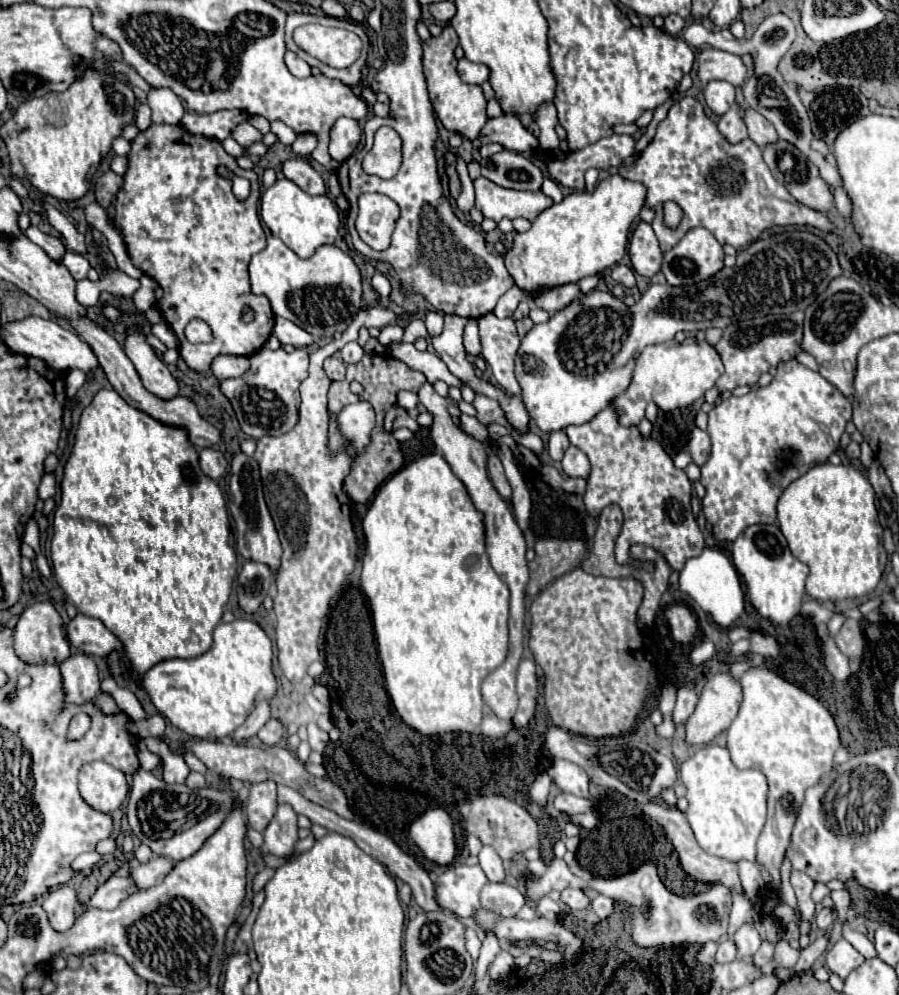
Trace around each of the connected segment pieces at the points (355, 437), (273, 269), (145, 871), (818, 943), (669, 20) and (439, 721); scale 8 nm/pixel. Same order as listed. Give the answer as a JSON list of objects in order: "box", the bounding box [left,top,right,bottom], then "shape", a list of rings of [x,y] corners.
[{"box":[337,400,375,452],"shape":[[[365,400],[349,404],[341,410],[337,420],[347,440],[351,440],[353,452],[361,452],[369,444],[369,434],[375,426],[375,414],[371,404]]]},{"box":[249,236,361,340],"shape":[[[269,236],[266,242],[265,250],[251,258],[249,276],[251,276],[251,290],[255,294],[269,298],[273,314],[287,318],[287,320],[295,322],[297,326],[303,326],[303,330],[307,330],[315,338],[327,336],[331,340],[339,322],[345,322],[345,328],[347,328],[361,306],[361,276],[359,276],[359,268],[351,260],[351,256],[341,252],[337,246],[321,246],[321,248],[317,248],[317,252],[311,258],[301,260],[279,238]]]},{"box":[129,856,173,890],"shape":[[[153,856],[147,864],[135,864],[129,868],[129,878],[135,882],[137,890],[147,890],[159,884],[173,868],[173,862],[163,856]]]},{"box":[795,936,827,974],"shape":[[[819,936],[817,940],[813,940],[807,948],[801,950],[799,960],[797,960],[797,964],[795,964],[797,972],[799,972],[799,974],[809,972],[811,966],[813,966],[813,962],[815,962],[815,960],[825,952],[825,950],[827,950],[827,938],[825,938],[825,936]]]},{"box":[663,14,685,36],"shape":[[[669,14],[667,18],[665,18],[665,26],[663,26],[671,36],[679,36],[681,32],[683,32],[683,28],[685,28],[685,20],[681,18],[681,16],[677,16],[677,14]]]},{"box":[361,452,509,734],"shape":[[[437,452],[419,456],[417,460],[405,464],[399,472],[395,472],[391,478],[387,478],[381,488],[375,494],[375,500],[371,508],[367,510],[363,518],[363,532],[365,532],[365,556],[363,556],[363,572],[361,572],[361,588],[365,596],[369,598],[371,616],[373,616],[373,628],[375,628],[375,640],[381,664],[383,664],[383,676],[385,676],[385,688],[391,696],[391,702],[403,722],[421,734],[445,734],[445,732],[473,732],[479,728],[483,718],[483,698],[481,698],[481,682],[483,678],[503,664],[507,654],[507,620],[509,620],[509,590],[501,582],[501,578],[495,574],[495,570],[489,564],[489,558],[485,556],[485,522],[483,512],[475,508],[471,502],[467,488],[463,482],[455,476],[451,466],[443,456]]]}]

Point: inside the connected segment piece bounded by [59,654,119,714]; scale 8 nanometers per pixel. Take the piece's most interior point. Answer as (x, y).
(80, 677)

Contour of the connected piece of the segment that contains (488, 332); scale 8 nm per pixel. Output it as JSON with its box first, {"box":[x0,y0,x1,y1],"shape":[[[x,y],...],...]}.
{"box":[479,314,521,396],"shape":[[[485,314],[479,318],[481,336],[481,356],[491,366],[495,380],[511,396],[521,396],[521,386],[515,378],[513,364],[521,344],[517,336],[515,322],[511,318],[499,320],[495,314]]]}

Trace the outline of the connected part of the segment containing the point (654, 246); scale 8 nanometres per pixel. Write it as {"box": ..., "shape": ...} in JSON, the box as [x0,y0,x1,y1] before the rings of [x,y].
{"box":[629,222,663,278],"shape":[[[645,222],[637,224],[629,242],[629,258],[635,272],[645,278],[651,278],[661,270],[663,252],[659,248],[657,236],[651,224],[645,224]]]}

